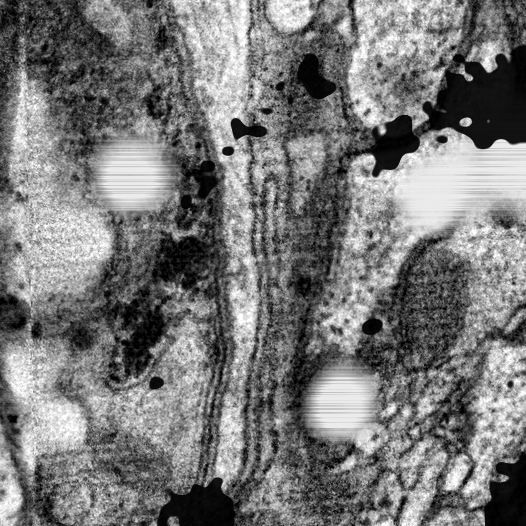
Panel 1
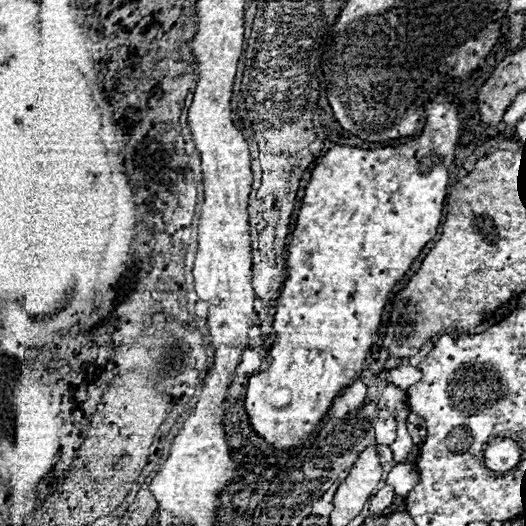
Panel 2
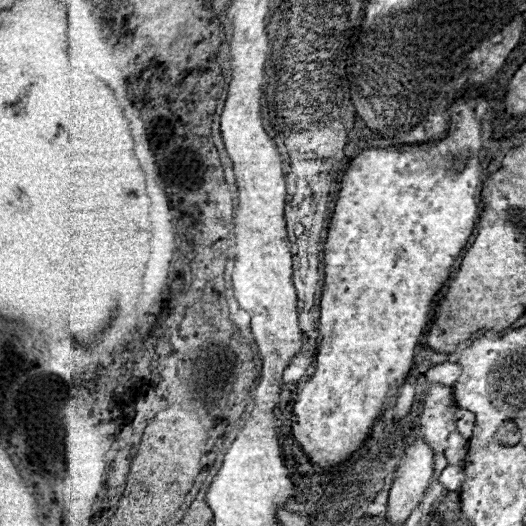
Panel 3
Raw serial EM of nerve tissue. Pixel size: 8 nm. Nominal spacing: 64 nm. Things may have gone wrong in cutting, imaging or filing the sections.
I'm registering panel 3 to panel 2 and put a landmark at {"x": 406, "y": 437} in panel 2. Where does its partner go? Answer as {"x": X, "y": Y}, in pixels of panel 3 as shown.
{"x": 457, "y": 433}

